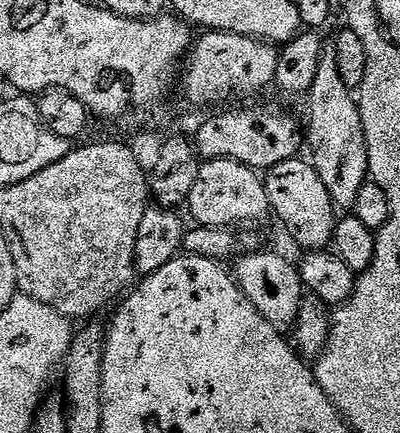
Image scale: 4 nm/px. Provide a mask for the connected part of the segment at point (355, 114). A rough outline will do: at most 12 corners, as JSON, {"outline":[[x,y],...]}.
{"outline":[[323,47],[304,144],[335,209],[370,175],[364,122]]}

